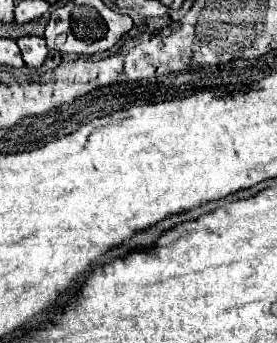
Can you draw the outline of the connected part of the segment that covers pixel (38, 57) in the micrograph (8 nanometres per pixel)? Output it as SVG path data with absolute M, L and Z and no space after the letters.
M23 36L21 40L17 40L17 46L29 68L39 68L49 52L45 38L39 38L39 36Z

